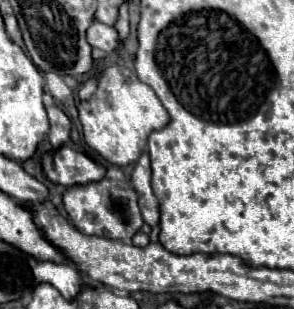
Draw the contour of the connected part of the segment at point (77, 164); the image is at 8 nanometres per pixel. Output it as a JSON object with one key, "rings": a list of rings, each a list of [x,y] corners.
{"rings":[[[62,146],[56,152],[44,154],[42,168],[44,168],[44,174],[48,176],[48,180],[62,184],[62,186],[98,182],[106,176],[104,166],[96,164],[86,154],[76,152],[68,146]]]}

